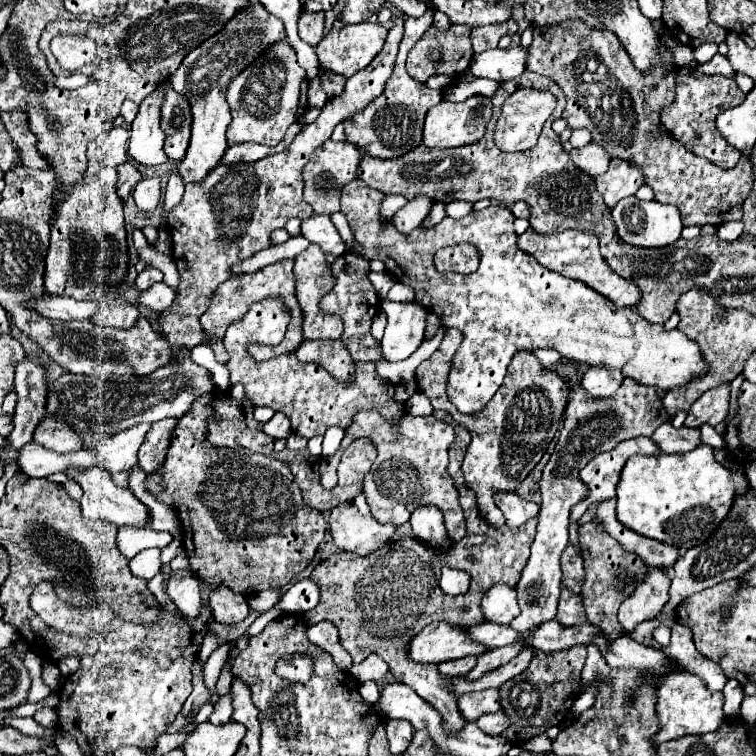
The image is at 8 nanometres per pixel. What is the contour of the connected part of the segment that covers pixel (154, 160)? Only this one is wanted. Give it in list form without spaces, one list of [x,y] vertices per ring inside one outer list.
[[[155,90],[141,102],[139,114],[133,120],[127,154],[143,166],[159,166],[169,162],[163,152],[165,134],[159,128],[159,102],[163,102],[163,98],[159,98],[159,90]]]

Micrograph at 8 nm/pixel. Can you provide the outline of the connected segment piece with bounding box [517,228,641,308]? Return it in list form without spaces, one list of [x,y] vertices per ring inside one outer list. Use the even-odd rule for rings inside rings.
[[[529,228],[525,234],[521,234],[517,238],[517,246],[523,252],[531,254],[547,270],[585,282],[589,288],[603,294],[605,298],[609,298],[617,306],[631,306],[633,308],[641,300],[641,290],[635,286],[635,282],[623,280],[605,264],[605,260],[601,258],[600,254],[599,238],[595,234],[589,234],[583,230],[565,230],[559,234],[551,234],[551,236],[541,236]]]

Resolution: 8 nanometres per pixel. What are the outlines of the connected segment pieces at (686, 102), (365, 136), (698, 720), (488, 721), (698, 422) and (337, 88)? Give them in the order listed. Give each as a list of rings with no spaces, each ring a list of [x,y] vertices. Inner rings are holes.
[[[679,68],[675,76],[675,100],[661,110],[661,122],[667,130],[671,130],[673,138],[679,140],[693,154],[707,158],[711,164],[729,170],[741,158],[741,152],[727,144],[727,140],[715,128],[715,118],[745,100],[745,94],[737,88],[733,78],[725,78],[719,74],[705,76],[697,68]]]
[[[429,6],[429,10],[423,16],[405,18],[405,36],[403,36],[403,42],[401,42],[401,48],[397,54],[393,76],[387,80],[385,92],[375,102],[371,102],[363,112],[359,112],[357,118],[353,118],[351,122],[345,122],[347,140],[353,142],[355,146],[359,146],[361,150],[365,150],[373,158],[391,160],[391,158],[399,158],[399,156],[411,152],[413,148],[417,148],[423,138],[423,124],[425,124],[427,110],[433,108],[435,104],[439,104],[443,98],[441,90],[431,90],[425,84],[415,82],[405,70],[405,58],[407,58],[409,50],[433,26],[435,12],[437,10],[433,6]]]
[[[679,670],[659,680],[657,688],[657,716],[661,730],[655,734],[655,742],[667,742],[689,734],[703,734],[713,732],[725,722],[723,714],[723,694],[713,692],[705,686],[705,680],[697,674],[689,674],[687,670]]]
[[[499,710],[499,712],[495,712],[495,714],[483,714],[483,716],[477,720],[477,726],[479,726],[485,734],[499,736],[499,734],[509,726],[509,718],[505,716],[503,710]]]
[[[729,384],[705,392],[691,408],[685,420],[687,428],[701,428],[703,424],[717,426],[729,412]]]
[[[323,72],[321,74],[321,82],[323,82],[323,90],[327,92],[329,98],[337,96],[345,86],[345,78],[337,76],[337,74],[331,74],[331,72]]]

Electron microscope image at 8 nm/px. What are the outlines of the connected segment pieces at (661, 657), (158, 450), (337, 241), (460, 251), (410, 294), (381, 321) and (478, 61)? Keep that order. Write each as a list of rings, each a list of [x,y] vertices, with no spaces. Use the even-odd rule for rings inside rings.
[[[627,634],[611,640],[603,658],[611,668],[639,668],[647,672],[661,672],[667,664],[667,656],[661,650],[639,644]]]
[[[179,418],[159,420],[151,426],[149,434],[145,436],[145,442],[139,450],[139,468],[143,468],[143,472],[147,476],[153,476],[163,468],[167,450],[171,446],[171,434],[173,434],[177,422],[179,422]]]
[[[311,216],[307,220],[301,222],[301,234],[313,242],[313,244],[319,244],[321,250],[325,254],[343,254],[345,252],[345,244],[337,232],[337,228],[333,226],[331,218],[329,216]]]
[[[455,244],[435,254],[435,268],[439,272],[471,274],[479,268],[479,250],[473,244]]]
[[[397,282],[397,284],[389,290],[387,298],[389,298],[389,300],[401,300],[401,302],[417,302],[415,290],[413,290],[411,286],[407,286],[407,284],[401,284],[401,282]]]
[[[379,312],[379,314],[373,318],[373,328],[371,328],[371,334],[373,334],[373,338],[375,338],[377,342],[383,338],[385,320],[387,320],[387,314],[385,314],[385,312]]]
[[[519,46],[509,50],[487,50],[473,56],[469,72],[477,78],[491,78],[497,82],[513,80],[525,72],[525,54],[527,50]]]

